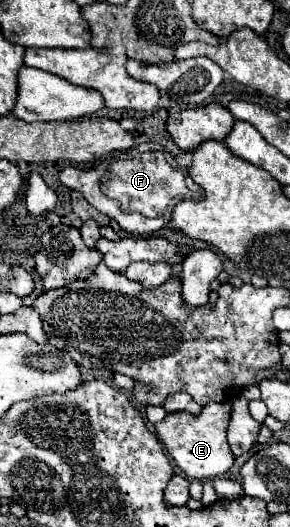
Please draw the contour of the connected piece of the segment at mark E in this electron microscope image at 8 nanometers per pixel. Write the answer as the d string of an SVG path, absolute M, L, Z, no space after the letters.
M231 402L207 404L203 406L199 416L187 412L173 412L167 414L161 422L155 424L155 432L169 450L175 464L195 480L213 480L223 476L233 466L233 454L227 444L227 428L231 420Z

